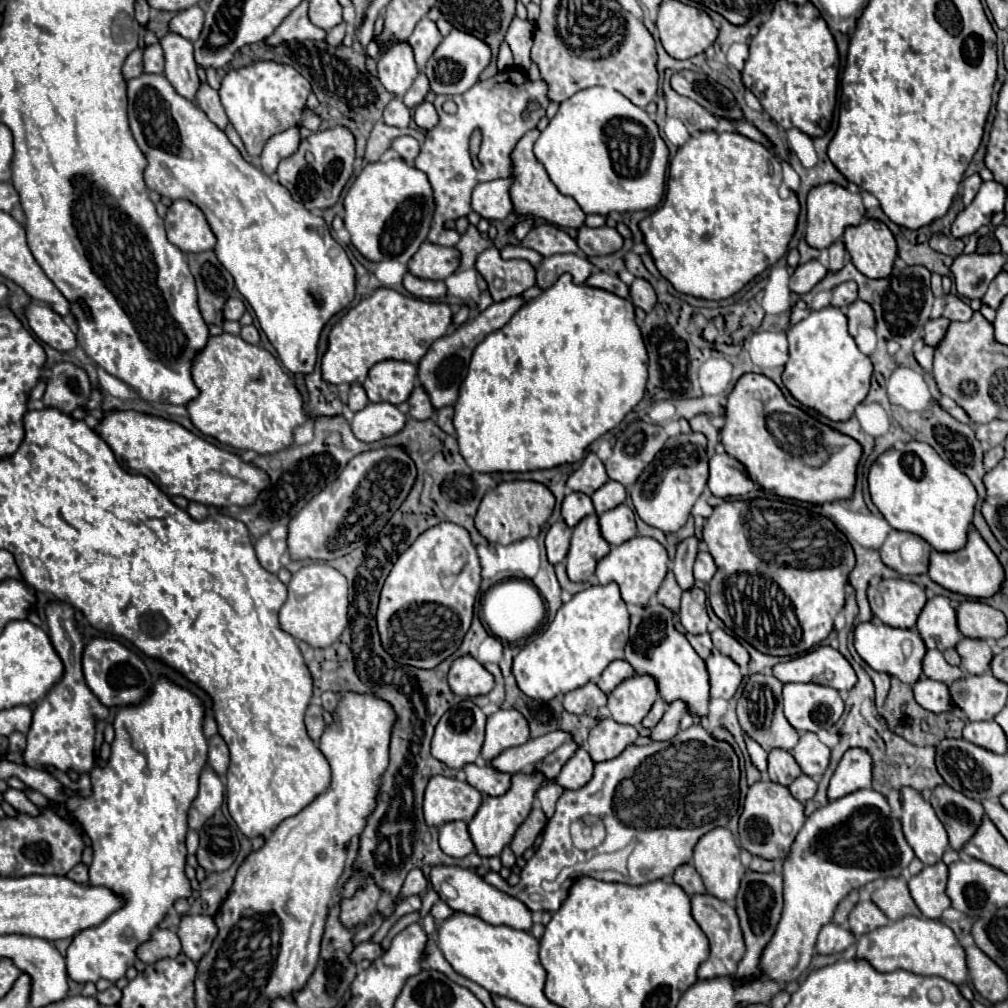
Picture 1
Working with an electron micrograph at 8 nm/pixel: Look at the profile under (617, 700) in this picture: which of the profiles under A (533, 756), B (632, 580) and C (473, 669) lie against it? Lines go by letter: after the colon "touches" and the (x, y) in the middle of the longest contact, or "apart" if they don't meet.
A: apart
B: apart
C: apart

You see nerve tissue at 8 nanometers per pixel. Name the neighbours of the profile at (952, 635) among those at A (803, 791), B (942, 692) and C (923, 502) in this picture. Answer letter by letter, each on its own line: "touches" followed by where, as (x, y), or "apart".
A: apart
B: apart
C: apart

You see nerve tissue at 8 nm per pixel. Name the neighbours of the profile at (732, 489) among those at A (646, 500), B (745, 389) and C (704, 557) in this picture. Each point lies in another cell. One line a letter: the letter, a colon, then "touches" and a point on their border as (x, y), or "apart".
A: touches (708, 474)
B: touches (742, 464)
C: apart

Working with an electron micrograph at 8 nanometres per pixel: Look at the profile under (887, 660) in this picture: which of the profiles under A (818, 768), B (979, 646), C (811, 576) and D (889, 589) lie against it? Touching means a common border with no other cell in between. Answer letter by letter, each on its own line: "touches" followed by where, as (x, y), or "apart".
A: apart
B: apart
C: apart
D: touches (891, 625)

